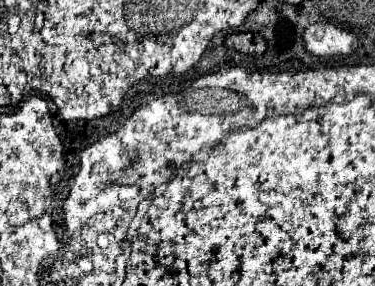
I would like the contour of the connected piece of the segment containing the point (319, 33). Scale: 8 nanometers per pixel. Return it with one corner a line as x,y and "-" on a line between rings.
311,24
303,32
305,50
317,58
333,58
333,56
349,56
355,52
359,40
355,34
347,32
341,26
333,24

